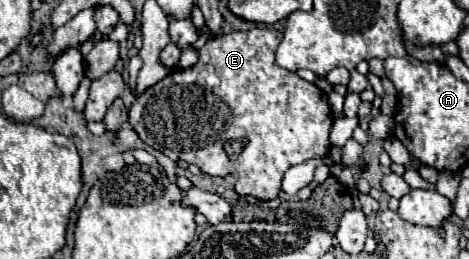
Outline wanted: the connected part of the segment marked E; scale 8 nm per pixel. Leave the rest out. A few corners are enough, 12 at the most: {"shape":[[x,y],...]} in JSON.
{"shape":[[231,31],[137,97],[173,161],[275,199],[329,155],[327,93]]}

